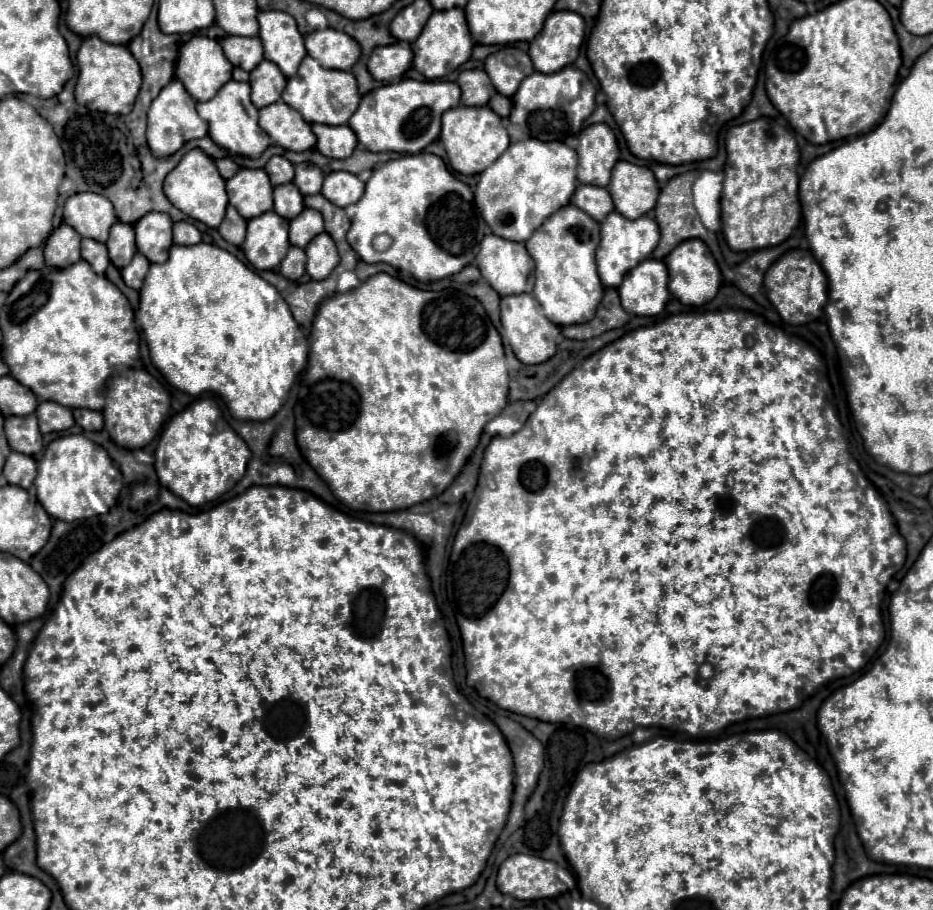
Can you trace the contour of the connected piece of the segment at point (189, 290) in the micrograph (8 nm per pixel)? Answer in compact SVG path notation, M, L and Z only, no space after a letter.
M205 242L193 244L193 246L173 244L167 262L151 264L149 274L147 274L139 294L141 294L141 304L139 304L139 312L137 312L139 328L143 332L145 342L149 344L153 364L157 366L157 370L165 376L165 380L171 386L175 386L175 388L179 388L179 390L183 390L183 392L187 392L191 396L199 396L199 394L207 394L207 392L221 396L227 402L231 414L237 420L267 420L283 406L283 402L285 402L285 398L287 398L287 394L291 390L291 384L295 382L297 374L307 364L305 338L303 338L303 332L299 330L299 324L291 316L291 310L289 310L287 302L281 298L281 294L269 282L265 282L261 276L257 276L249 266L245 266L239 258L235 258L233 254L229 254L227 250L223 250L223 248L215 246L215 244L205 244Z

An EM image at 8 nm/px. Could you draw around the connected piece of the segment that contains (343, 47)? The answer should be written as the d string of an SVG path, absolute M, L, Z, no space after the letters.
M323 28L305 36L307 54L313 56L321 66L335 70L351 70L361 58L359 44L345 32Z

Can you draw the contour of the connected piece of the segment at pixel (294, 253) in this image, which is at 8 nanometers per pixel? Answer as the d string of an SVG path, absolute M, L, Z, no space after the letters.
M291 246L289 252L287 252L287 256L285 256L283 262L281 262L279 272L281 272L285 278L293 280L293 282L299 280L299 278L305 274L305 250Z

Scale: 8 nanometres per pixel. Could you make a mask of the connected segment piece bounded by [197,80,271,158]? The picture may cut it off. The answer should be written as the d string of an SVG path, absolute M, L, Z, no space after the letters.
M229 80L215 98L207 100L207 102L199 102L197 104L197 112L203 120L207 120L209 124L209 136L213 138L215 144L219 144L221 148L229 150L231 154L243 154L243 156L251 156L251 158L259 158L263 154L263 150L271 144L269 136L259 128L257 124L257 108L251 104L249 100L251 94L251 86L247 82L235 82Z

